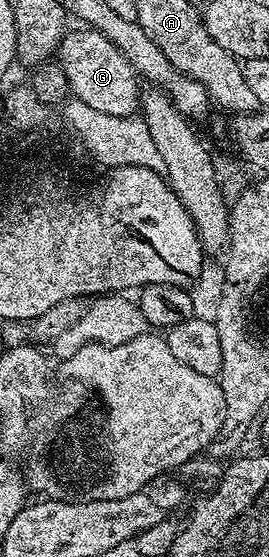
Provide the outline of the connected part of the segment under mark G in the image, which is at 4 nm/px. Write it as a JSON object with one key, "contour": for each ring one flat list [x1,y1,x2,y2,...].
{"contour":[[84,25,76,29,78,31,66,30,55,56,67,77,70,96,83,101,83,105,91,105,91,109,96,109,98,113,111,113,117,117,134,114,139,107,142,88,137,87,139,76,127,57,123,57,123,53,119,53,119,49,115,49,103,33]]}

